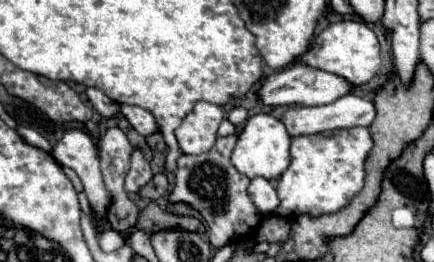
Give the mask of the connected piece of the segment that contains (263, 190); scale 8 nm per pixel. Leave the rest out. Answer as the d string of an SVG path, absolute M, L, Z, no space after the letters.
M262 176L250 180L248 192L250 192L252 202L256 204L256 208L258 208L262 214L272 214L274 208L278 206L278 196L276 196L274 184L272 184L270 180L264 180Z

